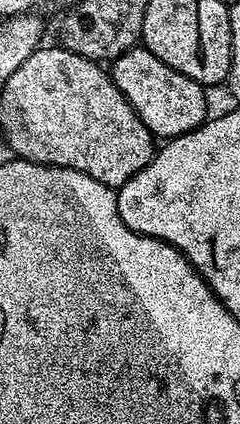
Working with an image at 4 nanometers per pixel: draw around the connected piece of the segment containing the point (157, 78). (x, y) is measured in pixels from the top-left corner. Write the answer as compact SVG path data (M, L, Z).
M144 45L132 47L118 59L112 60L111 74L119 93L127 97L139 121L143 121L143 125L147 125L149 132L158 140L168 141L177 135L194 131L207 118L206 88L191 77L171 69L171 65L159 61L159 57L155 57L155 53L148 51Z

